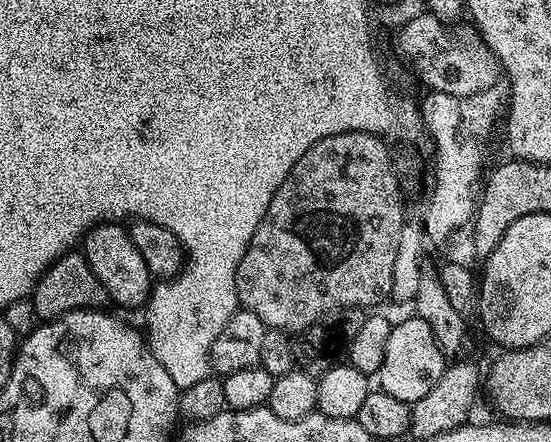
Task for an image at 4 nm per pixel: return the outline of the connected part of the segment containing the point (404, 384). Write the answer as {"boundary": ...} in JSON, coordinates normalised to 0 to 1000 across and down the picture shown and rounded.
{"boundary":[[[744,715],[715,735],[710,760],[702,767],[702,799],[695,805],[695,824],[684,835],[681,864],[690,882],[702,887],[702,896],[717,896],[717,905],[748,914],[768,905],[768,896],[775,896],[775,887],[789,878],[809,826],[809,803],[800,799],[775,724]]]}

